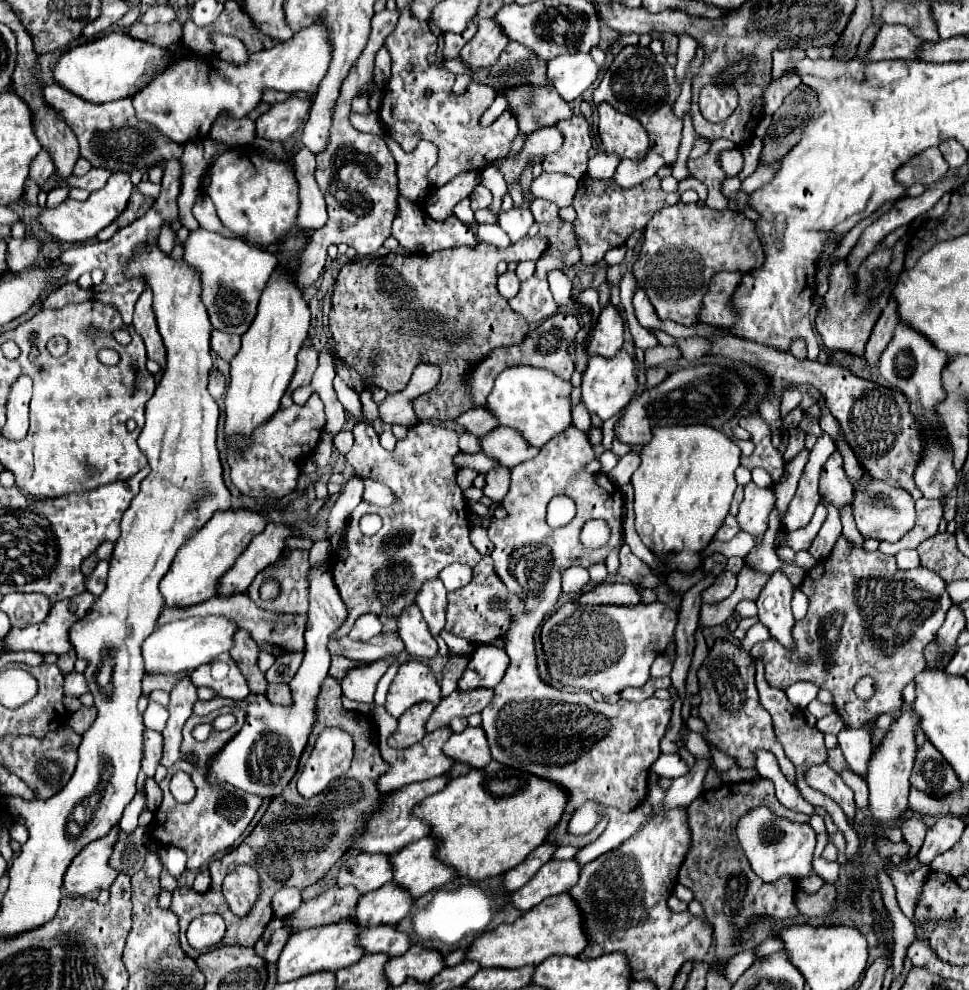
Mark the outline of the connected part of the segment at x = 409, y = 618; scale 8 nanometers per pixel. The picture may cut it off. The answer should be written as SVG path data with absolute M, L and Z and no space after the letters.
M416 602L406 606L396 620L398 620L398 634L410 656L434 658L438 654L436 640L430 634L426 620L422 620L422 614Z

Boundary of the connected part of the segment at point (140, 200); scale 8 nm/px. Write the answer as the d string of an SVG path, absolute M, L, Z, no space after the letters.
M134 190L132 196L130 196L130 200L128 200L126 210L124 210L110 226L106 226L104 230L100 230L100 232L96 234L96 240L108 240L108 238L112 238L120 228L128 226L128 222L132 222L132 220L136 220L140 214L144 214L144 210L148 210L148 208L152 206L152 202L154 202L154 198L144 196L142 192Z

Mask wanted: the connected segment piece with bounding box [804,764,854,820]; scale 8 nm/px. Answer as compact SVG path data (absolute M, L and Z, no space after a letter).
M818 764L818 766L810 766L804 772L804 780L810 788L830 796L834 802L840 804L840 808L844 810L844 814L854 820L854 794L852 790L844 784L844 780L840 778L840 774L836 774L828 764Z

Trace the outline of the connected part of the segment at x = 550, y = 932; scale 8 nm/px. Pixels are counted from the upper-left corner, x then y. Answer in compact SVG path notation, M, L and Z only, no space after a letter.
M562 892L524 912L516 922L500 924L494 930L480 934L470 944L466 960L478 962L480 968L522 968L538 966L550 956L578 956L580 950L584 950L580 916L576 914L576 908L572 908L572 898Z

